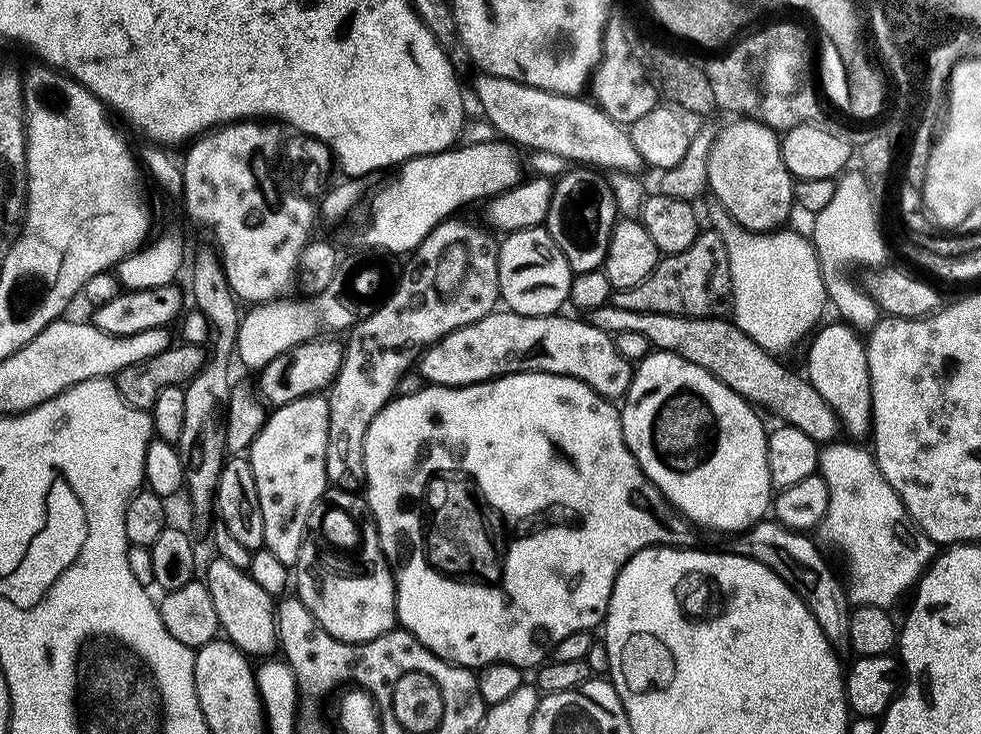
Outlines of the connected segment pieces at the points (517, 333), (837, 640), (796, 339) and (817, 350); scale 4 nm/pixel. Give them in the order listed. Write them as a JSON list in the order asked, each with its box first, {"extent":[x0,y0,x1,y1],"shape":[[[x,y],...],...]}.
[{"extent":[422,310,634,402],"shape":[[[511,310],[494,311],[486,318],[482,318],[482,322],[474,322],[442,338],[433,348],[428,348],[422,353],[423,364],[423,383],[428,386],[469,388],[475,384],[500,380],[503,376],[521,376],[524,372],[537,372],[586,382],[586,386],[590,386],[601,398],[613,402],[623,401],[627,396],[634,375],[634,365],[626,358],[622,358],[615,339],[607,332],[598,330],[593,324],[588,323],[587,319],[567,320],[564,314],[523,316]]]},{"extent":[726,518,853,658],"shape":[[[765,518],[747,532],[738,532],[731,537],[726,545],[727,551],[733,556],[750,558],[766,570],[774,570],[778,578],[782,578],[795,590],[800,598],[807,604],[807,609],[818,620],[818,624],[826,634],[836,655],[841,658],[851,657],[853,649],[851,644],[852,603],[845,585],[820,552],[819,548],[811,541],[812,538],[803,532],[791,532],[788,528]]]},{"extent":[698,196,830,356],"shape":[[[716,196],[705,197],[702,205],[698,212],[701,225],[716,232],[728,252],[732,310],[734,308],[733,323],[756,345],[762,346],[772,355],[778,356],[781,355],[780,352],[796,347],[808,334],[810,336],[817,329],[830,304],[826,274],[815,245],[807,235],[802,236],[796,232],[788,232],[789,230],[771,234],[748,231],[733,219]]]},{"extent":[806,323,872,442],"shape":[[[825,323],[815,333],[816,341],[808,352],[806,379],[814,386],[814,390],[818,390],[818,394],[822,394],[822,398],[826,398],[826,402],[840,420],[841,429],[847,435],[849,432],[853,441],[864,442],[862,440],[867,441],[872,435],[872,375],[868,345],[851,324],[835,323]]]}]

